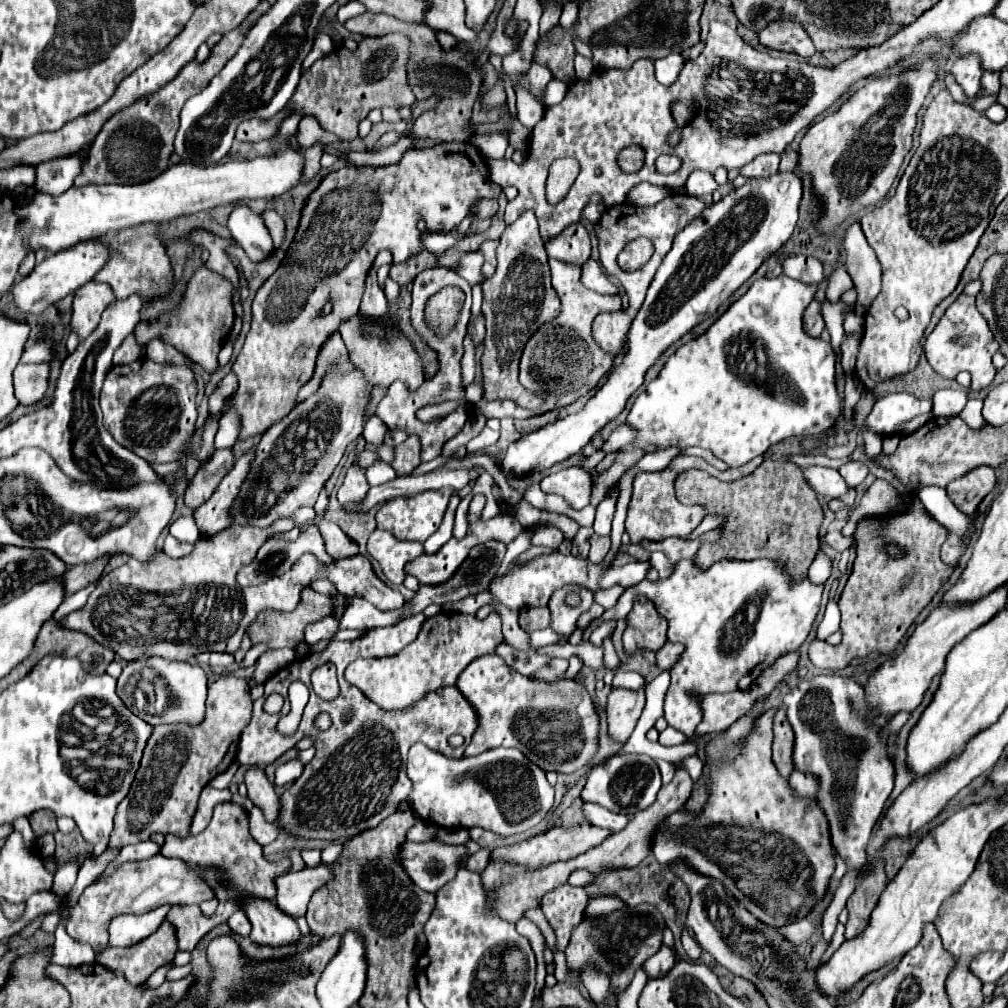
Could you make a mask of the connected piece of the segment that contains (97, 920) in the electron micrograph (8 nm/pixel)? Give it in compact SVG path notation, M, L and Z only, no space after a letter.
M154 854L152 858L136 862L136 868L120 868L112 876L102 878L86 888L78 904L74 906L66 928L72 938L88 942L96 950L98 944L106 942L106 928L110 920L118 914L144 914L162 904L200 904L204 900L210 900L212 896L214 890L202 880L202 876L190 872L176 858L164 858L162 854Z

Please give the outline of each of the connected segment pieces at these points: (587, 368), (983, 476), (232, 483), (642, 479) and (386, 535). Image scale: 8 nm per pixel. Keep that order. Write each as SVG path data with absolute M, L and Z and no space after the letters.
M550 260L550 270L552 270L552 286L556 290L560 300L562 300L562 312L560 316L544 324L526 344L522 360L520 360L520 382L522 386L536 390L542 398L544 404L538 410L524 410L518 404L506 404L506 402L494 402L494 410L484 412L488 408L488 402L482 402L482 414L486 418L502 418L502 416L514 416L514 418L532 418L538 414L544 414L548 410L568 406L580 396L588 394L596 384L602 380L602 376L612 368L612 358L606 356L596 344L590 334L592 320L600 312L612 312L622 308L622 298L620 296L602 296L584 286L580 282L580 268L572 264L564 264L560 260Z
M978 466L974 470L970 470L966 476L950 482L946 486L946 492L948 492L948 498L954 500L954 506L964 512L970 522L972 522L972 528L970 532L964 536L964 540L968 542L972 538L972 534L976 532L976 510L978 510L978 504L982 502L982 498L994 488L996 484L996 474L994 474L994 468L992 466Z
M254 448L234 464L234 468L218 484L212 498L194 512L194 520L196 520L196 526L202 536L214 536L216 532L230 526L228 508L230 508L234 496L238 494L242 480L246 478L252 458L254 458Z
M676 456L668 468L660 472L642 472L634 478L634 492L632 492L632 500L628 506L628 518L626 518L626 532L630 534L630 540L634 544L642 538L664 540L668 536L688 536L704 520L706 508L702 508L700 504L688 506L676 498L674 482L688 468L708 470L708 462L702 458L692 458L692 456Z
M376 528L368 538L368 554L380 564L384 576L392 584L404 580L404 564L422 554L422 544L398 540L392 532Z

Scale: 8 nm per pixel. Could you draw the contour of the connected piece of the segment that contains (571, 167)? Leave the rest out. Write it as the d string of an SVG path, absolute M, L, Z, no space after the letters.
M574 158L556 160L552 166L552 172L546 182L546 198L550 204L558 204L570 190L572 182L578 176L578 162Z

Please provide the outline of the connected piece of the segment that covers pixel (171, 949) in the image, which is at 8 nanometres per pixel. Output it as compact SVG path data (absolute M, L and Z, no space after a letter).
M164 920L154 934L140 940L138 944L106 950L96 960L113 972L126 974L132 984L140 984L146 982L156 968L170 962L176 952L176 928L168 920Z

